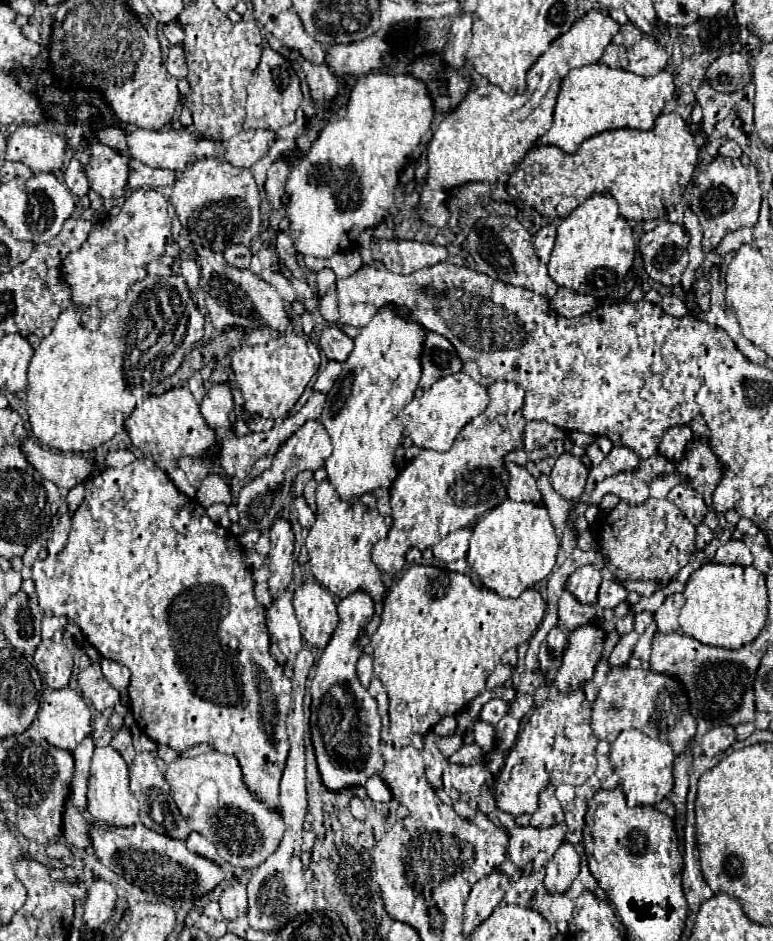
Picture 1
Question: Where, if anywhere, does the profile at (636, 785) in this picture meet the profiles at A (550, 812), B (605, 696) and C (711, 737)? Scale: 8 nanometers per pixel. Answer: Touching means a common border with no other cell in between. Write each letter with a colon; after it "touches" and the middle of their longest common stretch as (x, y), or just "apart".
A: apart
B: touches (647, 735)
C: apart

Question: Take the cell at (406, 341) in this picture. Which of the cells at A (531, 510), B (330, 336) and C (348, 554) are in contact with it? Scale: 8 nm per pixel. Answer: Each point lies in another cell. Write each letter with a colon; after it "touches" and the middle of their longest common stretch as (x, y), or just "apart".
A: apart
B: touches (349, 353)
C: touches (337, 491)

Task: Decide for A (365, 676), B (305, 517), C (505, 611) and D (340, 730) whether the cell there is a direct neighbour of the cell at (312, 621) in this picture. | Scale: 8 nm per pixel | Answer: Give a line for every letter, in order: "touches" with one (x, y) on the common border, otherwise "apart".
A: apart
B: apart
C: apart
D: touches (335, 626)

